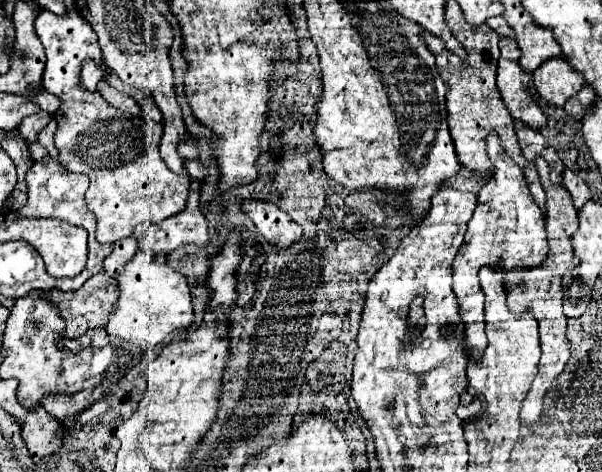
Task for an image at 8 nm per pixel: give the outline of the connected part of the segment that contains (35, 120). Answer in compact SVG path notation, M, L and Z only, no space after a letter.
M38 112L38 114L32 114L32 116L26 116L22 126L18 126L18 132L28 140L28 142L34 142L36 140L36 134L50 122L52 114L46 114L46 112Z

